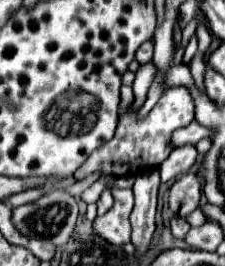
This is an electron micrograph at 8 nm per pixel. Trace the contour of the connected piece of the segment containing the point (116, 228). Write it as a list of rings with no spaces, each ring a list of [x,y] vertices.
[[[115,188],[111,192],[115,198],[115,204],[105,216],[99,216],[93,220],[93,234],[109,242],[111,246],[123,246],[129,242],[129,234],[131,234],[129,214],[133,210],[135,198],[133,198],[133,190],[129,188],[125,190]]]

